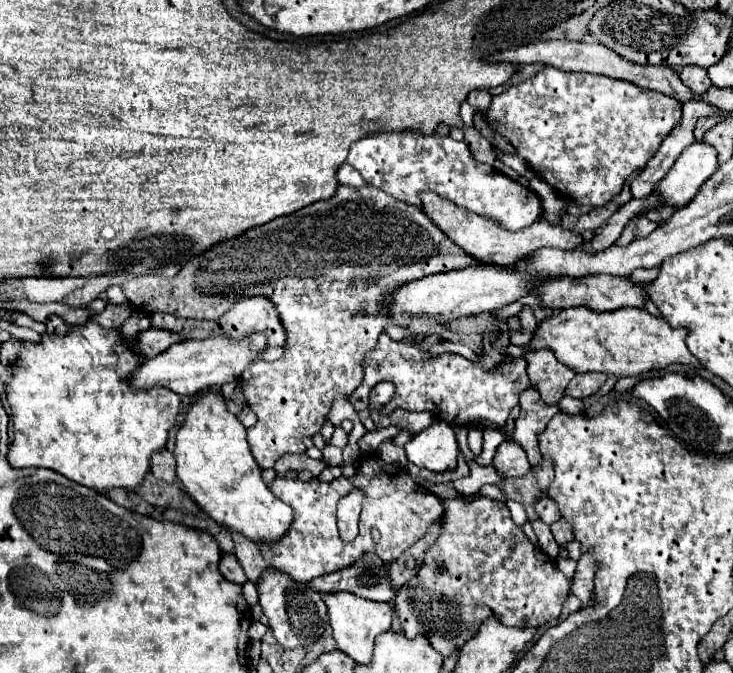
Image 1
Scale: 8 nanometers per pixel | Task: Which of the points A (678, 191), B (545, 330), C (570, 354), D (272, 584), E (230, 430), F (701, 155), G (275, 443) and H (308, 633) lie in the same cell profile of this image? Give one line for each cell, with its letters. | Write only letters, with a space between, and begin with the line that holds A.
A F
B C
D H
E
G

